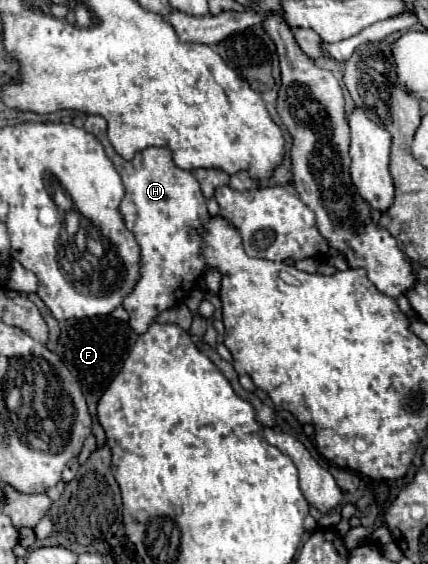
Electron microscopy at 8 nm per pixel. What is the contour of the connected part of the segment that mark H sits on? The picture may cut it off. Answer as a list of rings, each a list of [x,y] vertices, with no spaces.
[[[88,115],[84,129],[100,139],[126,187],[120,209],[126,227],[134,233],[142,249],[142,277],[134,291],[124,299],[124,309],[130,313],[130,327],[136,333],[144,333],[162,311],[184,301],[188,291],[206,273],[204,257],[198,255],[202,245],[202,225],[210,217],[206,211],[206,197],[194,175],[174,165],[168,149],[148,147],[136,153],[132,161],[126,161],[110,145],[106,137],[106,121],[102,117]]]

